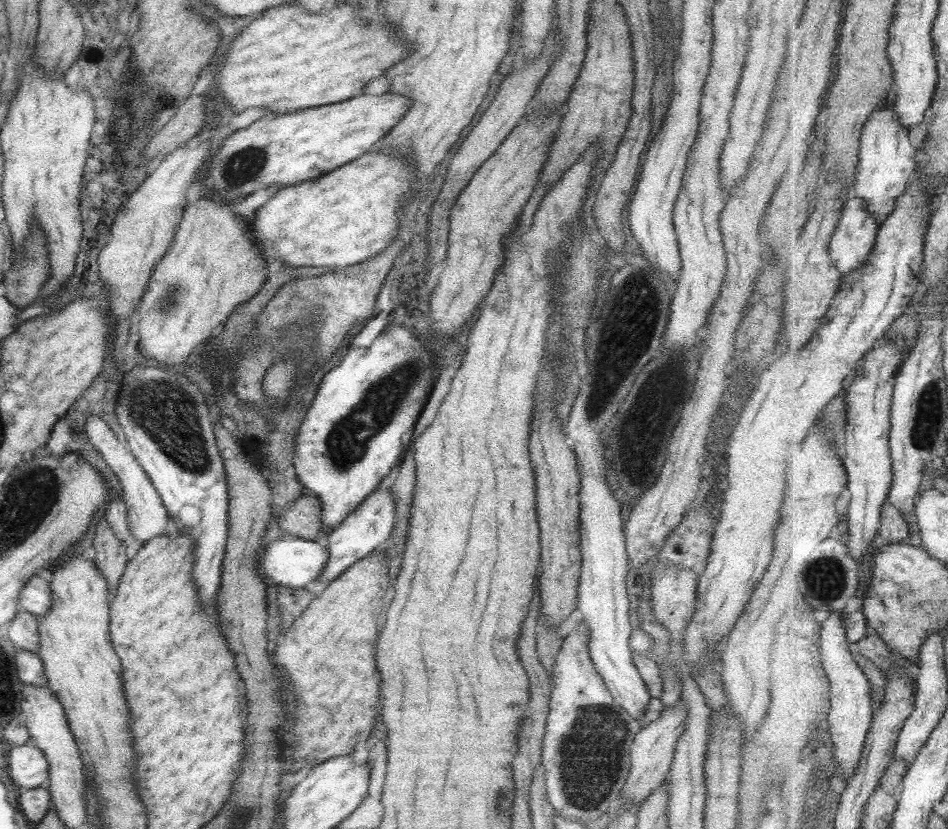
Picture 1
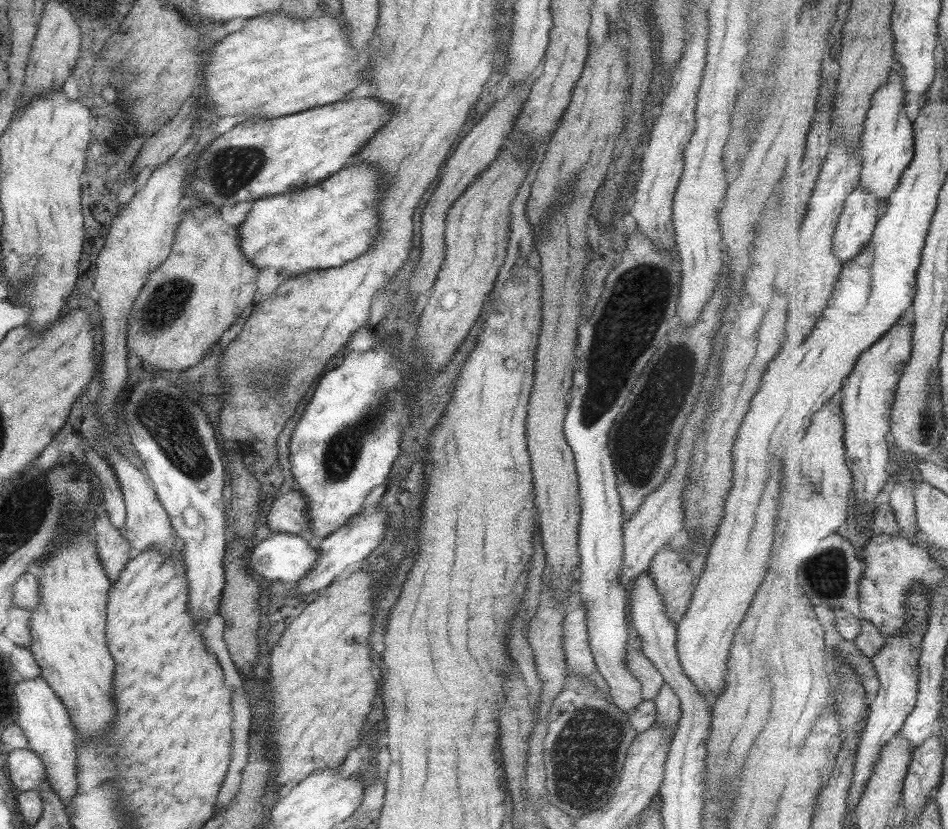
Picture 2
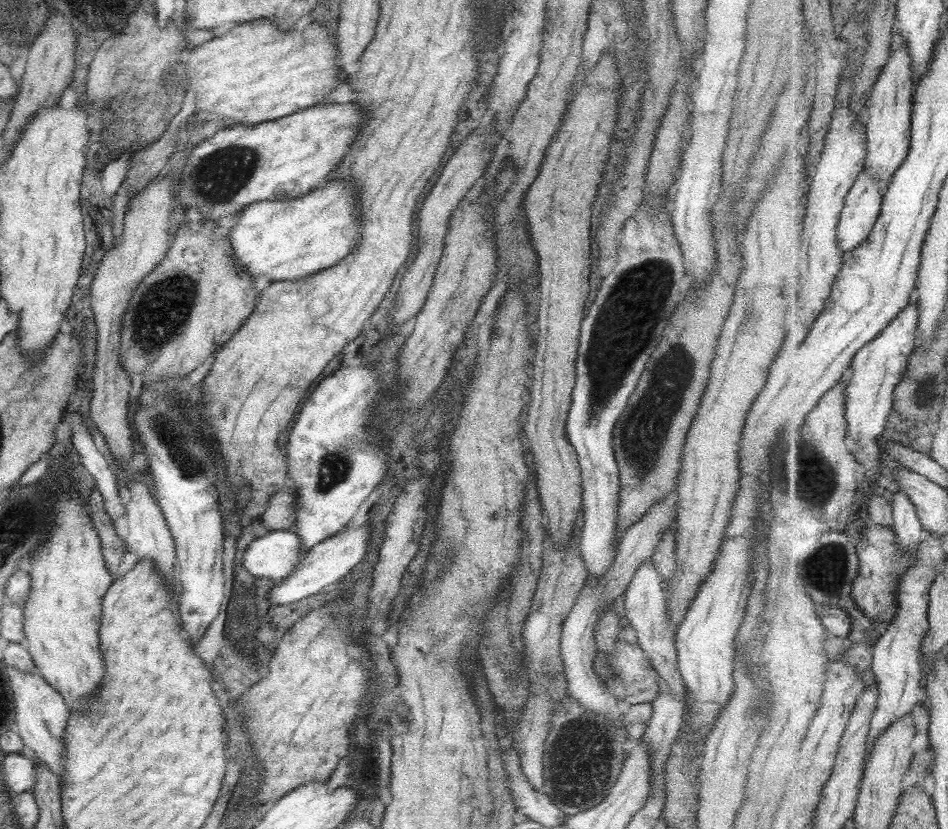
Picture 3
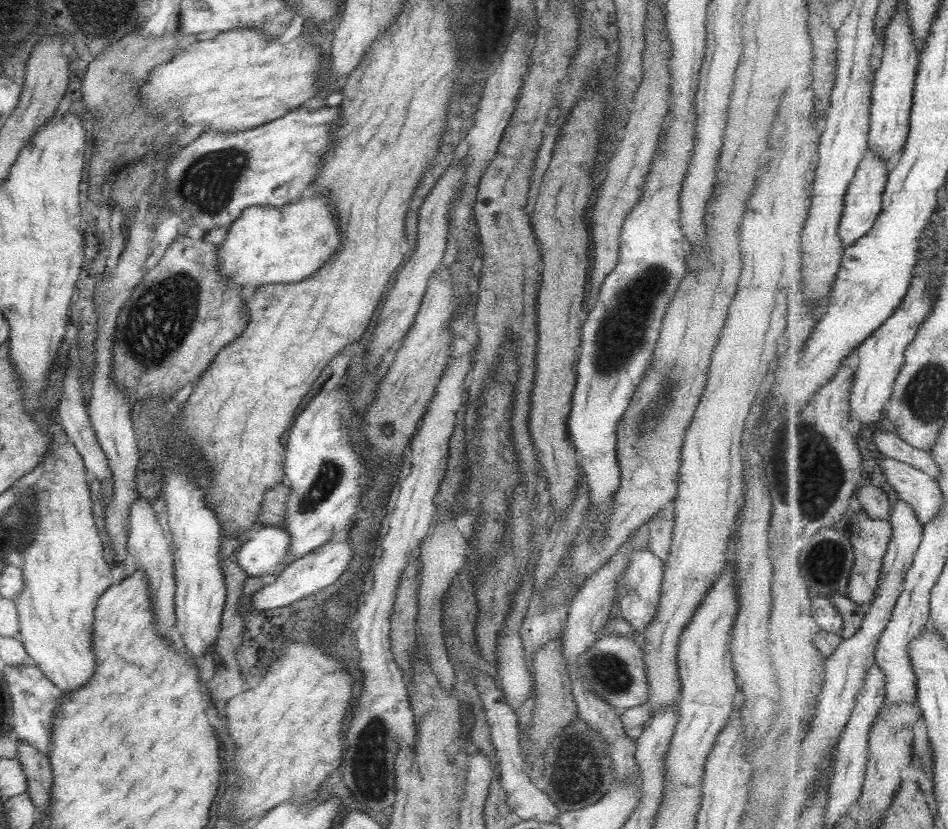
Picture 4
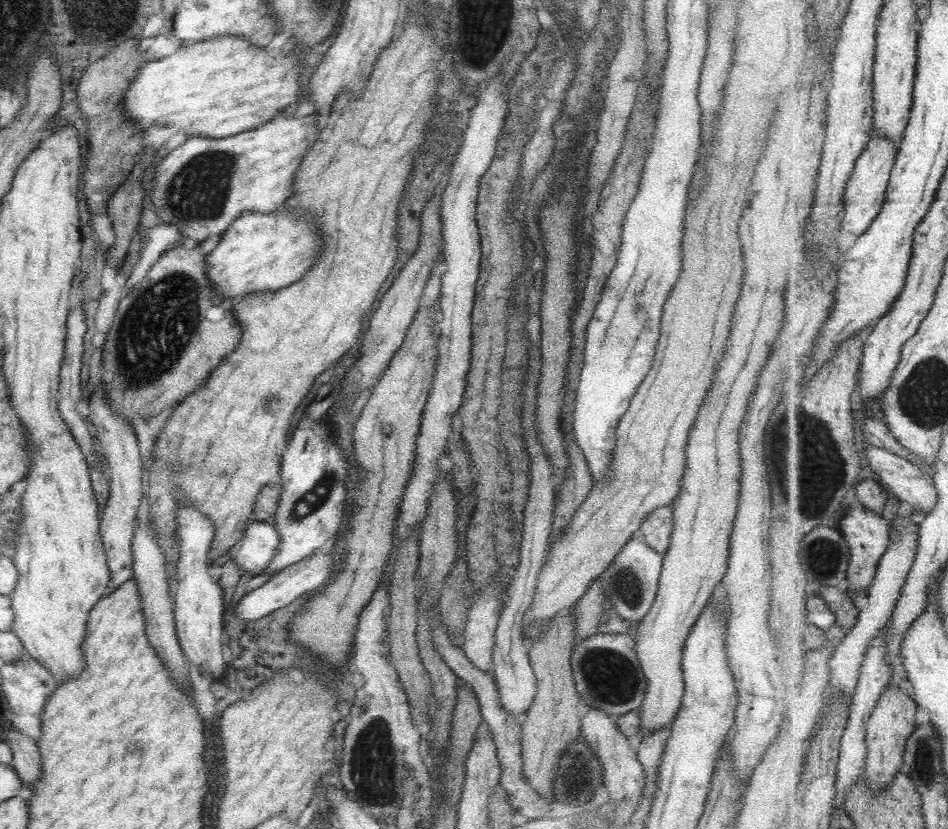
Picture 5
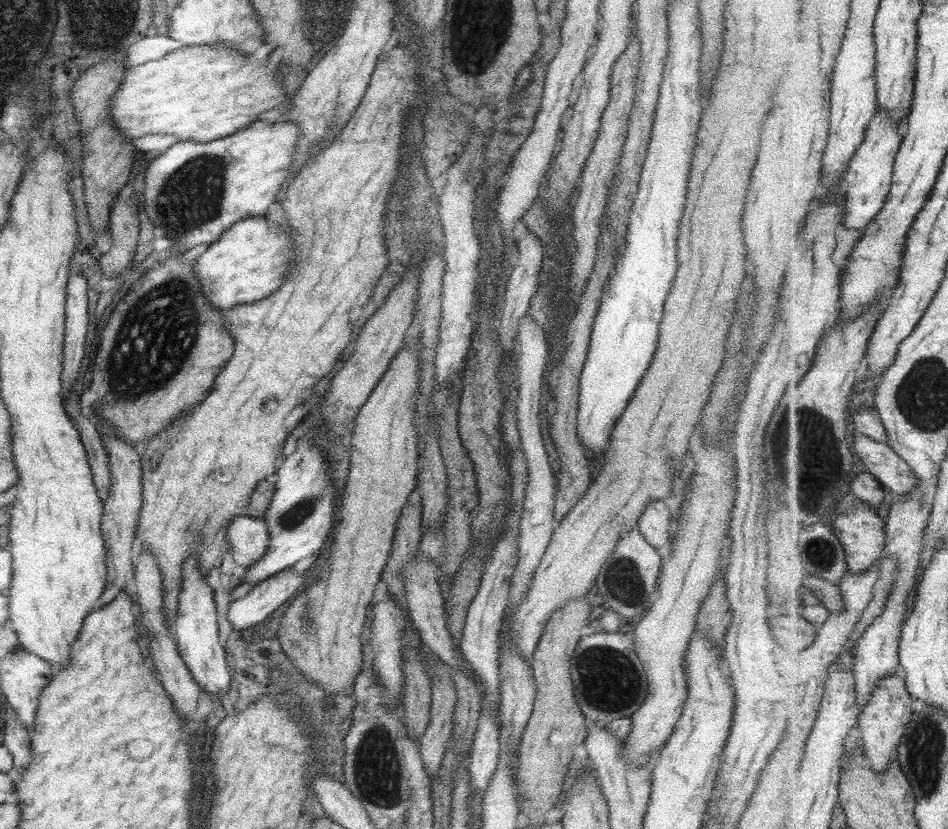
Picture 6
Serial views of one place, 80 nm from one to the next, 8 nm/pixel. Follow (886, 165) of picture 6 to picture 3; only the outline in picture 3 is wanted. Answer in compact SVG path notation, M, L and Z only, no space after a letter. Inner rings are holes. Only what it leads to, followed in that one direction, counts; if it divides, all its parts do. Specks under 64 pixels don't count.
M864 169L846 198L837 228L837 238L844 254L868 240L880 218L883 199L884 190L879 179L869 169Z

